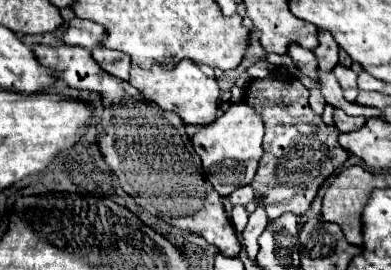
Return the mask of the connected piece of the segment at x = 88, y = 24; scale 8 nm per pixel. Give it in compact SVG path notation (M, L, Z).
M76 17L70 21L70 27L62 39L66 45L78 45L84 49L94 49L94 47L102 45L104 37L106 37L106 31L102 25Z

